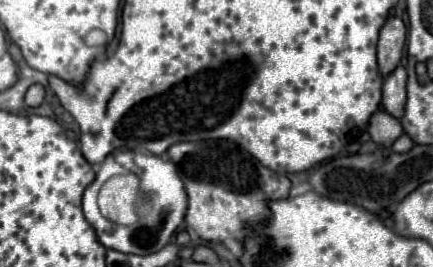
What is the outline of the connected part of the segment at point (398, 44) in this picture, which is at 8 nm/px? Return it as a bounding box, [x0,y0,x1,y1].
[378,17,406,77]

